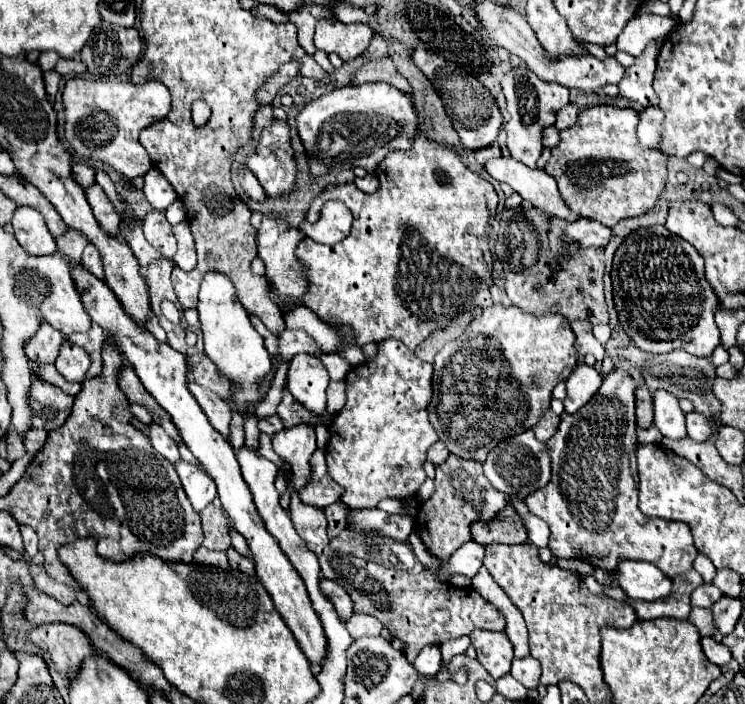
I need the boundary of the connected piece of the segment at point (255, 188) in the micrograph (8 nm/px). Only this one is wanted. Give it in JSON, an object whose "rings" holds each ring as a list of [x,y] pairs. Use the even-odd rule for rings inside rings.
{"rings":[[[241,167],[239,169],[239,181],[241,181],[241,187],[243,187],[245,195],[249,195],[251,201],[263,203],[267,199],[263,187],[259,185],[259,181],[255,177],[251,177],[251,171],[247,171],[247,167]]]}

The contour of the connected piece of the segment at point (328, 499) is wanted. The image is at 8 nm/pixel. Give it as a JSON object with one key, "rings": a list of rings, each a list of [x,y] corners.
{"rings":[[[317,449],[311,457],[311,467],[313,467],[313,483],[309,483],[301,493],[301,501],[311,505],[311,507],[319,507],[319,509],[325,509],[337,501],[341,501],[341,495],[343,495],[343,487],[337,485],[329,473],[327,473],[327,467],[325,467],[325,457],[323,457],[323,451]]]}

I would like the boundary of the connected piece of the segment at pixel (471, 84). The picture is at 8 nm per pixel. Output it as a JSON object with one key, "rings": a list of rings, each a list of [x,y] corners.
{"rings":[[[415,49],[411,53],[411,61],[423,71],[423,75],[435,87],[437,95],[441,97],[441,101],[445,105],[447,115],[451,117],[451,123],[453,123],[457,135],[461,137],[461,143],[467,149],[481,149],[481,147],[491,145],[497,139],[503,117],[501,117],[491,93],[475,77],[471,77],[465,69],[461,69],[453,63],[447,63],[443,57],[435,55],[427,49]]]}

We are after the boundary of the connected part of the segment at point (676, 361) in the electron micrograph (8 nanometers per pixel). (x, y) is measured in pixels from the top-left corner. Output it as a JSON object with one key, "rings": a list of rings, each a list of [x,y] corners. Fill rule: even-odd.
{"rings":[[[631,345],[629,347],[619,347],[617,349],[617,357],[623,363],[629,363],[629,365],[641,369],[645,385],[649,387],[651,393],[657,391],[657,389],[665,389],[665,391],[673,393],[675,397],[679,397],[679,399],[681,397],[689,399],[693,403],[693,411],[695,413],[701,413],[709,423],[715,423],[711,439],[719,437],[719,431],[723,427],[723,421],[721,421],[721,401],[711,391],[713,381],[715,381],[715,365],[711,363],[711,359],[707,359],[707,357],[705,359],[693,357],[693,355],[689,355],[683,349],[671,351],[671,353],[665,353],[665,355],[657,355],[657,359],[655,359],[649,353],[641,351],[637,347],[631,347]]]}

